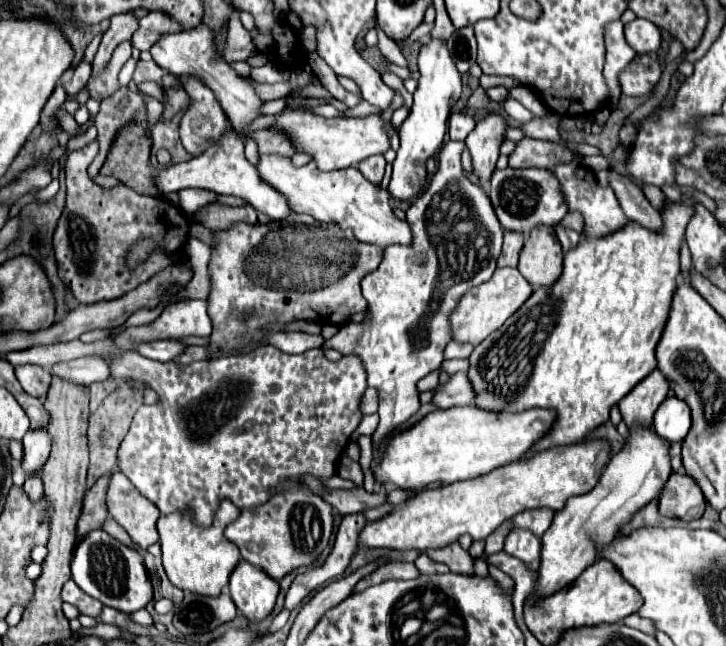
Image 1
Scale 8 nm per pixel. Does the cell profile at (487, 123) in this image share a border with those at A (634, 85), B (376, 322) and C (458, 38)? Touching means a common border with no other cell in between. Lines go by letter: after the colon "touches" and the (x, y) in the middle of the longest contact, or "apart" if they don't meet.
A: apart
B: touches (482, 190)
C: apart

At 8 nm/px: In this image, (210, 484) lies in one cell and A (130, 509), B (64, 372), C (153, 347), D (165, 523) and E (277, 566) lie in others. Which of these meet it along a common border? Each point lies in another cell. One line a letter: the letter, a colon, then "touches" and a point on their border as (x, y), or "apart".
A: touches (139, 491)
B: touches (84, 356)
C: touches (153, 359)
D: touches (213, 513)
E: touches (260, 504)

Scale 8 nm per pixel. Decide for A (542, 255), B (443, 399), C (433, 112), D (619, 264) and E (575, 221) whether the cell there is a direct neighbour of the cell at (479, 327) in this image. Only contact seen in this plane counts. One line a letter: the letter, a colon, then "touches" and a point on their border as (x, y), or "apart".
A: touches (524, 278)
B: apart
C: apart
D: touches (506, 320)
E: apart

